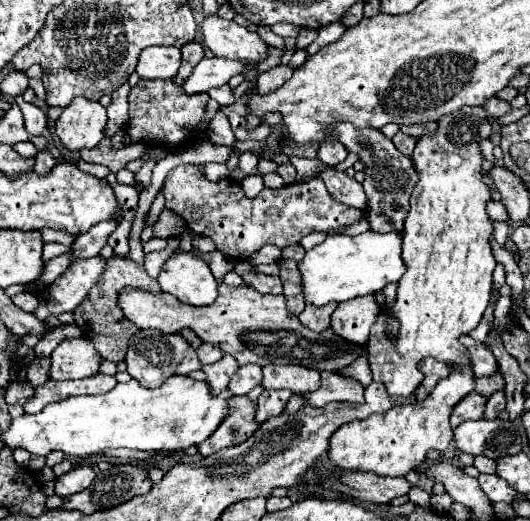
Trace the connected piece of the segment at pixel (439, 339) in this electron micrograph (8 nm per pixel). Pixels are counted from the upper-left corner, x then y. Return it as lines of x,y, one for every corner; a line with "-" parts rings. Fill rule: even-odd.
462,108
454,114
444,116
438,122
438,132
430,136
422,136
418,140
418,148
414,150
414,166
418,172
418,186
412,192
410,212
404,220
404,238
402,238
402,260
406,264
406,272
398,282
398,294
394,304
390,306
390,316
400,322
400,330
396,336
390,336
386,330
386,312
378,314
370,330
368,342
368,360
372,380
382,382
389,395
408,397
420,386
422,372
418,372
418,362
424,358
433,357
442,360
450,366
450,376
440,380
436,388
422,400
412,402
410,406
394,406
384,414
374,414
366,420
346,424
338,428
330,438
330,460
344,470
362,470
362,472
376,472
380,476
404,476
416,466
426,460
426,452
436,448
444,452
452,442
452,428
450,428
450,414
452,408
466,398
474,390
474,372
470,368
470,358
466,348
460,344
460,336
478,328
482,314
490,300
492,290
492,270
496,260
490,250
490,236
492,236
492,220
486,212
486,202
490,200
490,188
482,182
482,154
478,142
488,138
490,122
484,116
484,108

